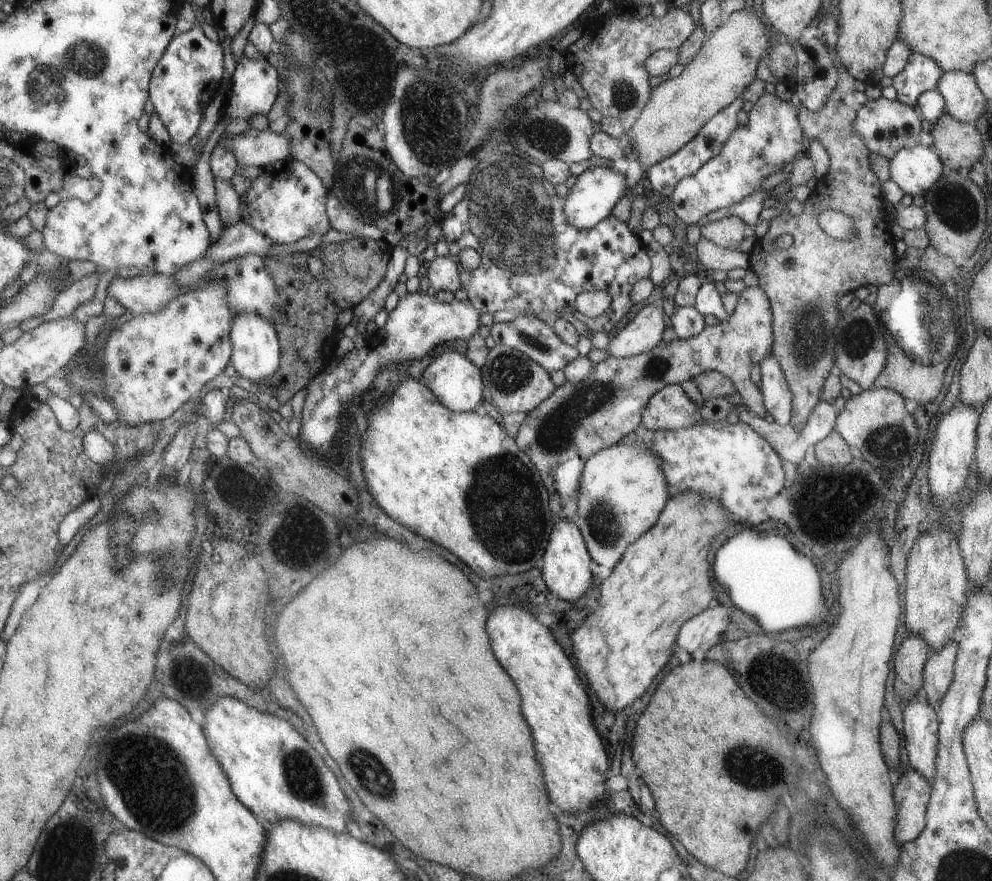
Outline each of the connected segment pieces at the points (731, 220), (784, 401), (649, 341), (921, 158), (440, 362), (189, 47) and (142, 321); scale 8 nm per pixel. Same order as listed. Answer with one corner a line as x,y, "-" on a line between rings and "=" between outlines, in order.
737,217
721,218
700,227
700,237
719,249
736,251
745,238
746,225
=
771,353
758,364
761,373
759,390
766,414
771,415
777,425
787,425
792,417
792,394
781,374
780,364
=
659,302
645,304
621,330
609,335
607,357
623,359
655,348
667,328
663,316
=
902,147
888,160
890,180
905,195
921,195
940,179
941,162
931,147
=
445,350
443,354
432,357
431,362
426,364
421,382
436,397
436,400
445,408
454,412
473,411
475,404
481,400
481,376
479,368
455,350
=
195,18
193,28
171,38
149,78
149,98
170,136
171,142
186,144
196,134
204,109
219,88
222,76
222,48
211,42
=
212,281
195,291
177,296
161,311
135,315
119,331
109,336
102,363
106,382
106,398
119,412
119,421
133,426
164,420
189,399
196,396
203,385
217,377
227,366
231,355
229,342
231,325
230,306
224,298
224,285

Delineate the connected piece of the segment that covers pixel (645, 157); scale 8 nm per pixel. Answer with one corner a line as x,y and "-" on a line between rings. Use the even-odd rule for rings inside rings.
757,2
749,4
744,8
735,10
727,20
724,20
722,26
717,31
709,34
701,49
693,56
693,59
681,74
675,78
667,80
659,86
651,89
651,95
646,101
640,115
636,117
633,126
629,130
625,130
624,134
619,138
622,149
628,146
631,150
635,150
637,161
641,165
641,169
649,169
653,164
659,163
674,153
677,153
685,144
689,143
699,132
702,127
717,112
726,108
733,103
742,93
743,90
753,81
755,76
755,66
757,60
761,56
761,52
767,47
767,30
763,28
763,20
759,22
755,15
757,12
753,10
753,6

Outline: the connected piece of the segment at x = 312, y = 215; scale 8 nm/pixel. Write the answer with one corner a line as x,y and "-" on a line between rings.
289,158
263,169
264,173
252,180
249,191
239,196
241,221
269,236
277,245
290,244
311,234
323,235
334,227
325,214
328,191
311,169

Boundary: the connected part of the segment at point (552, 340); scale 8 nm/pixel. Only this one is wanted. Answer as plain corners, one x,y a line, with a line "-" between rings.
519,314
511,322
492,324
490,336
496,345
504,345
524,353
531,361
535,361
547,372
563,369
569,362
579,357
576,346
565,345
547,324
530,314

